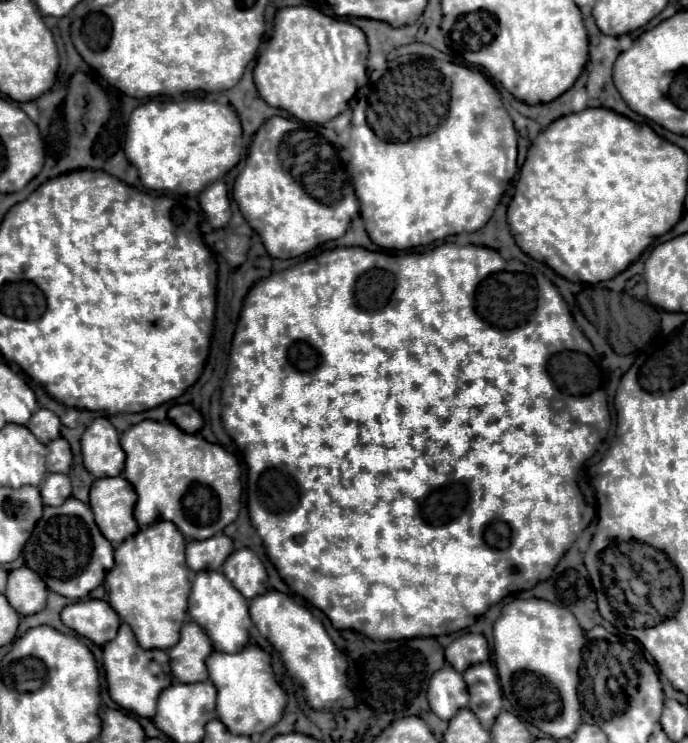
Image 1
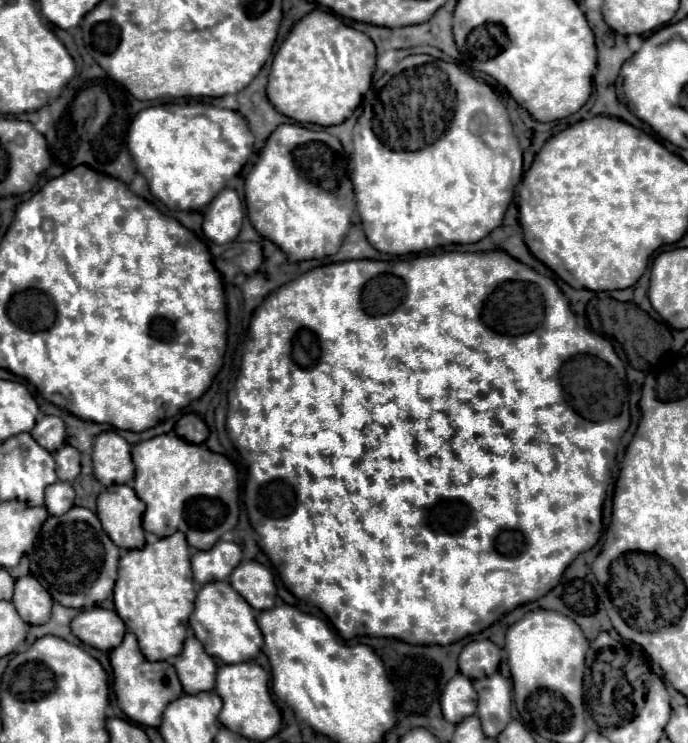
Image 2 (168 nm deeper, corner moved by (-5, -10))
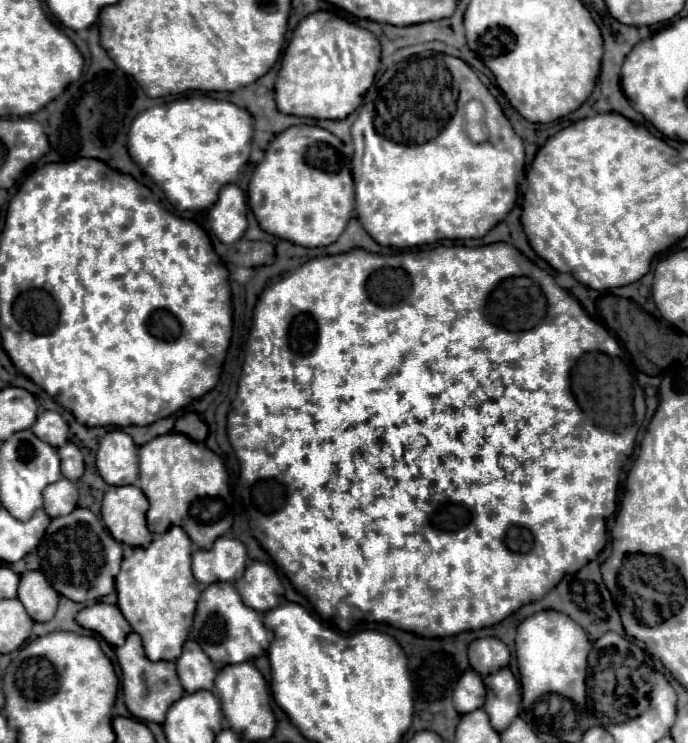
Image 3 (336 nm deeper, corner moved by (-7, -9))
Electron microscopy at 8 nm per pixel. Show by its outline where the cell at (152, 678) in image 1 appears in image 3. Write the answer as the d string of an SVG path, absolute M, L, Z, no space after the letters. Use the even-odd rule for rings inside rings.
M129 633L125 645L117 647L115 651L121 673L123 673L123 695L125 695L125 705L133 717L139 721L153 721L153 723L163 723L167 709L171 703L179 701L183 697L183 687L179 683L179 677L175 673L175 663L173 661L149 661L145 657L141 637L137 633Z

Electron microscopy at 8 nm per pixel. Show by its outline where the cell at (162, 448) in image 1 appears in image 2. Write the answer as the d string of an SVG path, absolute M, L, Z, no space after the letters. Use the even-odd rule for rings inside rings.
M169 432L135 444L131 456L137 468L133 490L147 506L143 514L145 532L163 538L183 528L189 546L209 550L237 524L237 470L223 454L215 454L205 444L191 444Z

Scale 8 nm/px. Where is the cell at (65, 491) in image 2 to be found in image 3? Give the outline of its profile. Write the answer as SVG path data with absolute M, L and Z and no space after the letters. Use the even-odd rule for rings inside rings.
M61 477L43 491L45 511L51 517L69 515L77 507L77 487L69 479Z

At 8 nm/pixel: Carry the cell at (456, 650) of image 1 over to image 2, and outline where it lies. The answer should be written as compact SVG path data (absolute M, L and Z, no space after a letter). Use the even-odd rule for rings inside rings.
M491 640L469 642L459 654L459 670L471 680L495 674L499 662L501 662L501 650Z

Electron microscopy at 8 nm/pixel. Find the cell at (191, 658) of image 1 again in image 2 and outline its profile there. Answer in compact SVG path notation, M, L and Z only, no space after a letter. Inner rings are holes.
M189 636L183 644L183 652L175 658L177 676L185 694L197 694L213 690L215 684L215 660L201 648L195 636Z

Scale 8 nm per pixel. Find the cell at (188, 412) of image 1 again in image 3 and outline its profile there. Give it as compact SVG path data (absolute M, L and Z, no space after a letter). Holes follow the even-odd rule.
M185 413L185 415L181 415L175 421L175 431L183 433L189 439L195 439L195 441L205 441L205 437L207 437L207 425L205 425L203 417L197 415L197 413Z

